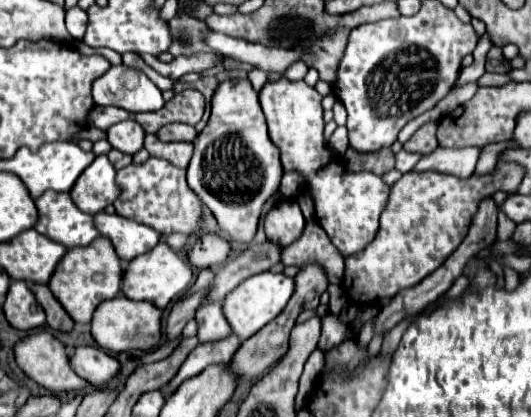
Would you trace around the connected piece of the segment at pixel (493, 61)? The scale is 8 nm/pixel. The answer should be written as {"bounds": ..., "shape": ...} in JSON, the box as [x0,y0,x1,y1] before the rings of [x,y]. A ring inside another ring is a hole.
{"bounds":[486,45,510,73],"shape":[[[492,45],[488,55],[486,55],[486,71],[494,71],[494,73],[508,73],[510,65],[508,61],[502,57],[502,49]]]}

